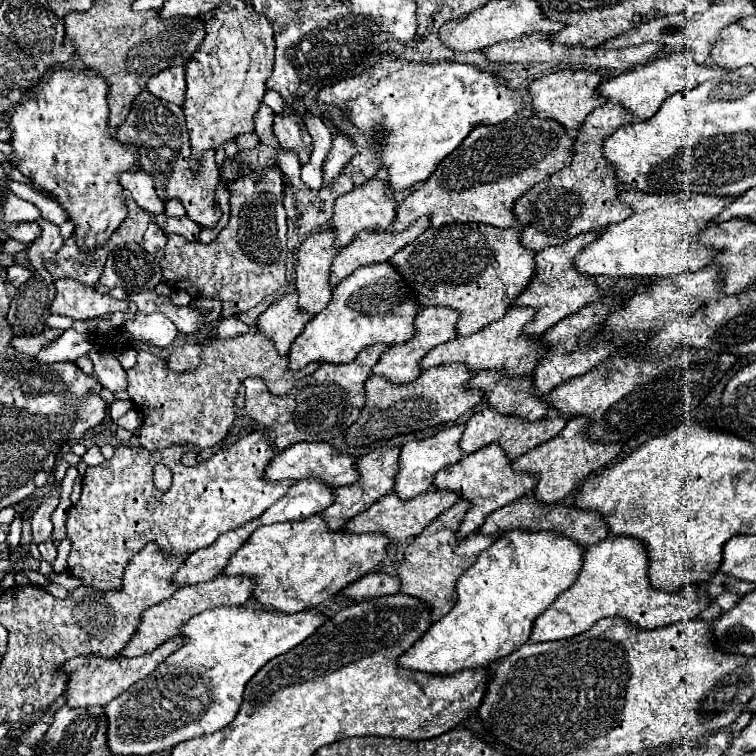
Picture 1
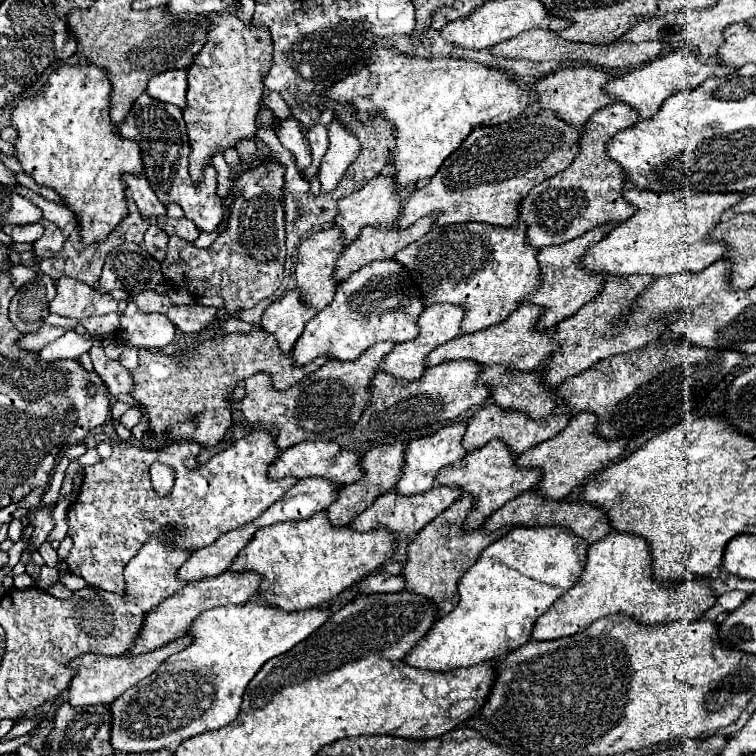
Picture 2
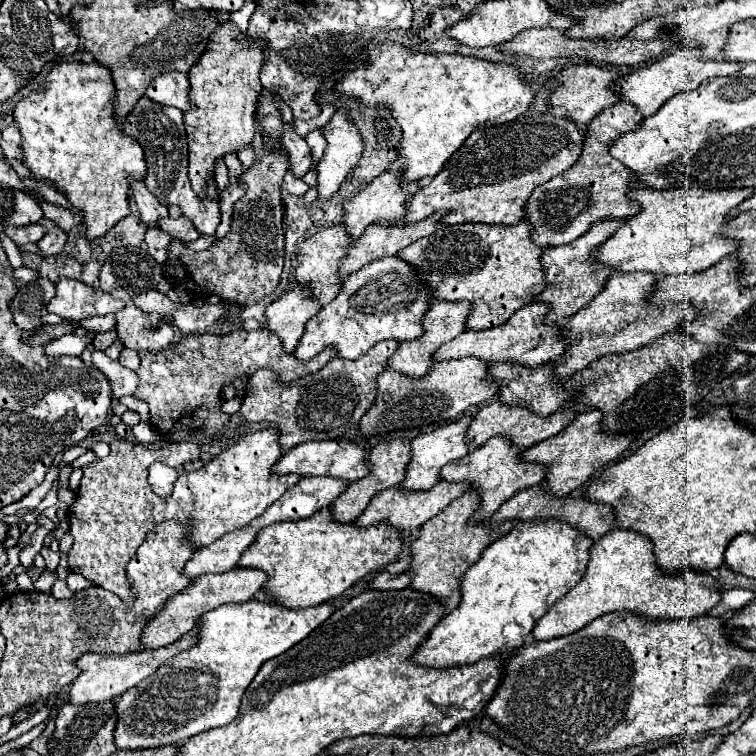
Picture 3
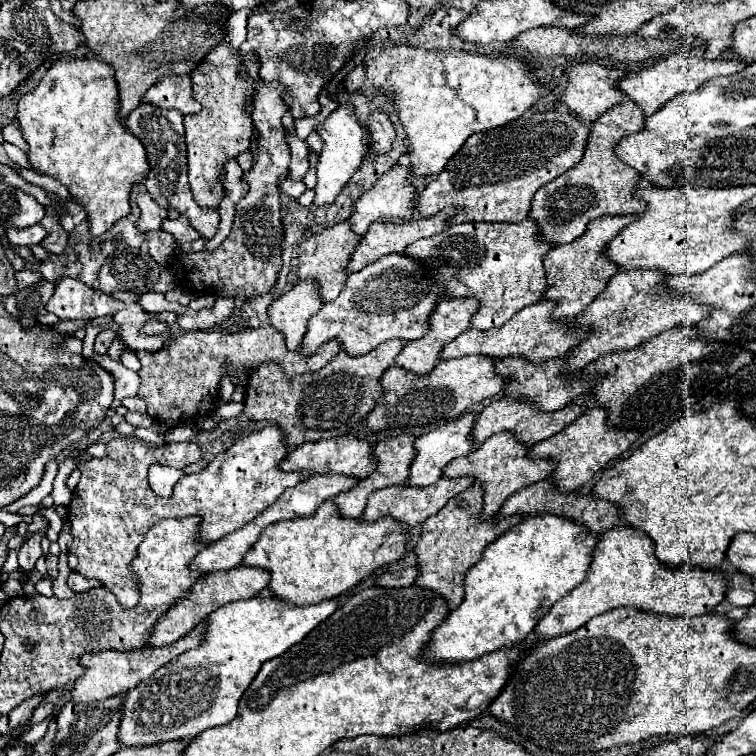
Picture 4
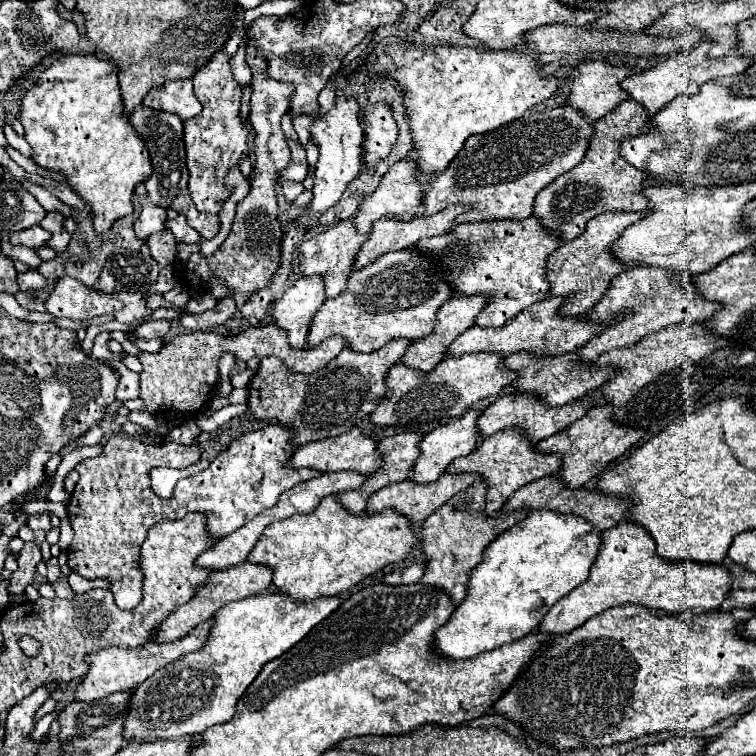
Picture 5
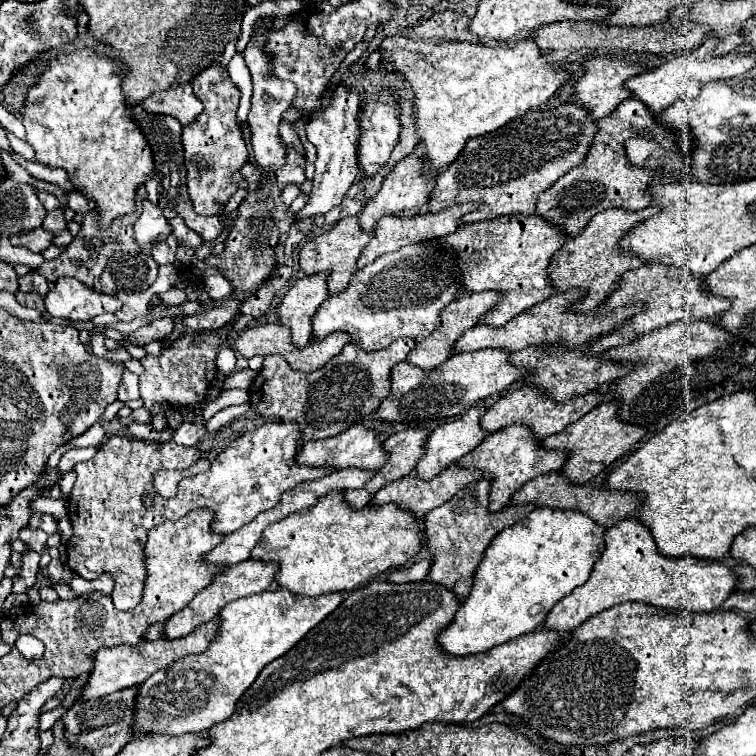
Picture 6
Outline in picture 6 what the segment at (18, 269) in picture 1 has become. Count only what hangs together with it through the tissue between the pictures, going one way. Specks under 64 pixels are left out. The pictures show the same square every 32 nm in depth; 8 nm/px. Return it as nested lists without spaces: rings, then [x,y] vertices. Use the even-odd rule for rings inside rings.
[[[38,272],[20,276],[18,278],[18,284],[20,284],[20,290],[22,292],[38,292],[40,296],[44,296],[48,292],[48,284],[46,284],[46,280]]]

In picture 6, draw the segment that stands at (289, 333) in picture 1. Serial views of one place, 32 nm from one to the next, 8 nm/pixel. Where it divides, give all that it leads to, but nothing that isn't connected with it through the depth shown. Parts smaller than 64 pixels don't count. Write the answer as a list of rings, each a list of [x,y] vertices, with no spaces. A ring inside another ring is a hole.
[[[320,272],[298,280],[278,306],[280,322],[290,326],[296,346],[308,346],[312,342],[312,316],[328,298],[328,276],[330,272]]]

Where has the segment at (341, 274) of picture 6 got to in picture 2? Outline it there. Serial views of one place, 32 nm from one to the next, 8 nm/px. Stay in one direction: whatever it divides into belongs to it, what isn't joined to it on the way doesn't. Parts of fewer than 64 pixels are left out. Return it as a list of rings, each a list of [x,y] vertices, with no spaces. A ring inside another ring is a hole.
[[[332,226],[332,228],[312,234],[298,248],[294,248],[286,254],[288,266],[292,264],[290,268],[294,270],[297,286],[300,286],[300,290],[304,292],[304,300],[308,304],[316,306],[318,310],[326,308],[326,304],[332,302],[332,298],[334,298],[334,292],[338,286],[338,280],[334,280],[334,266],[336,266],[336,260],[340,258],[340,252],[344,252],[344,248],[346,248],[346,244],[344,244],[344,238],[340,236],[340,228]],[[296,254],[298,254],[298,258],[296,258]],[[300,258],[302,258],[304,266],[300,266]]]

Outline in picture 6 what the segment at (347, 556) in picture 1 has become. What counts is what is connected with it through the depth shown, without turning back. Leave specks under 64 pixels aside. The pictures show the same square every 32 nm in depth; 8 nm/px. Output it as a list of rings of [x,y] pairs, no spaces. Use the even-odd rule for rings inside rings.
[[[334,490],[322,496],[316,502],[316,506],[312,506],[310,510],[294,512],[292,516],[286,516],[284,520],[270,524],[264,530],[256,548],[252,550],[252,558],[278,562],[280,570],[276,574],[276,582],[282,588],[296,592],[300,596],[320,596],[320,594],[328,594],[336,590],[338,592],[354,590],[362,586],[364,582],[368,582],[370,578],[376,578],[390,568],[406,564],[422,548],[424,548],[422,526],[420,526],[420,520],[412,512],[400,508],[398,504],[384,504],[384,506],[368,504],[362,510],[356,510],[348,506],[342,490]]]

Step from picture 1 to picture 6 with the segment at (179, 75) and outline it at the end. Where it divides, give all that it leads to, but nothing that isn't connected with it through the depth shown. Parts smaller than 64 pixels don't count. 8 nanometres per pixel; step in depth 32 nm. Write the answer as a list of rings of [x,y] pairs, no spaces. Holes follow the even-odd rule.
[[[174,84],[164,92],[150,94],[142,108],[150,114],[162,114],[176,118],[182,126],[188,126],[202,112],[202,102],[194,96],[192,84]]]

